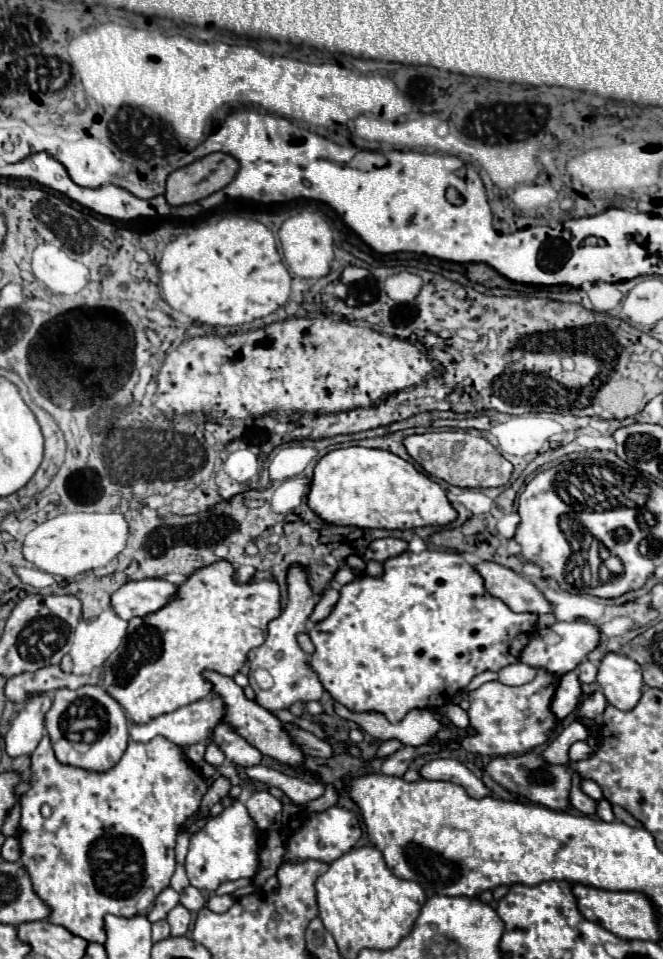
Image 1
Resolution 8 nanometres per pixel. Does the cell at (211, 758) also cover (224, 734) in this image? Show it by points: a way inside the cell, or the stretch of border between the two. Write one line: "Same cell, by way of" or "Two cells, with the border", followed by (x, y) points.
Two cells, with the border (211, 741), (218, 744), (218, 746), (222, 749), (222, 752), (224, 752), (224, 754), (226, 755), (227, 762)

